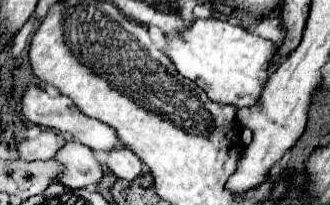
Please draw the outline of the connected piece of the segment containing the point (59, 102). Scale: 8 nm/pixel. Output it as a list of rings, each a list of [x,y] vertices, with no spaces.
[[[31,84],[23,90],[21,114],[23,114],[23,120],[37,124],[37,126],[43,126],[43,128],[49,128],[49,130],[63,132],[69,138],[77,138],[81,144],[93,148],[95,152],[107,152],[109,148],[113,148],[113,144],[121,144],[121,140],[117,140],[117,134],[113,132],[113,128],[109,128],[109,126],[105,126],[93,118],[81,116],[81,112],[77,112],[77,108],[73,108],[73,104],[67,96],[49,94],[47,90],[31,86]]]

